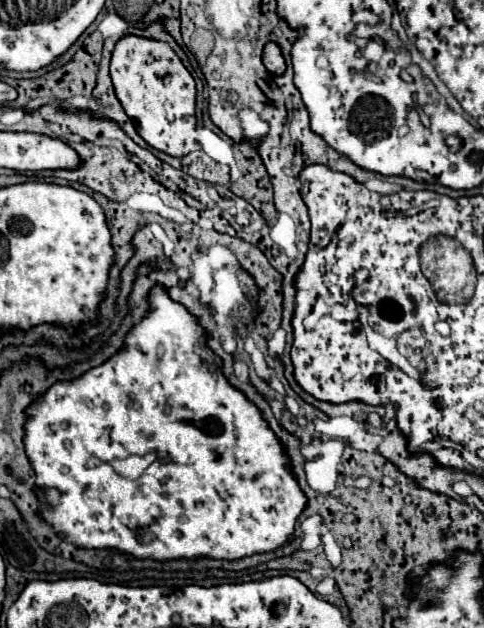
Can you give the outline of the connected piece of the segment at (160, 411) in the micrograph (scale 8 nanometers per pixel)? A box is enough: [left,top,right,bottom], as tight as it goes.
[23,284,307,562]

